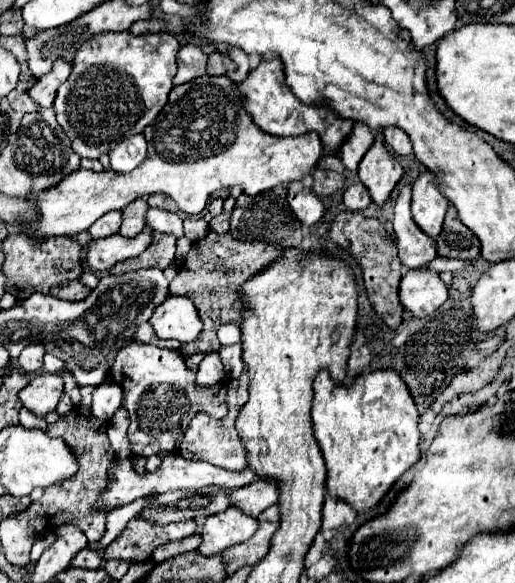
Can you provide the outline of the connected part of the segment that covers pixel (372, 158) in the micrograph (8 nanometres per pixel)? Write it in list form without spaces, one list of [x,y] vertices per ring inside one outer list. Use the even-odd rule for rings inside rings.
[[[381,132],[375,134],[375,142],[371,144],[369,152],[359,162],[357,174],[359,174],[361,182],[367,186],[369,194],[377,206],[381,206],[389,198],[391,190],[403,176],[403,168],[397,162],[397,158],[391,156],[391,152],[387,150]]]

